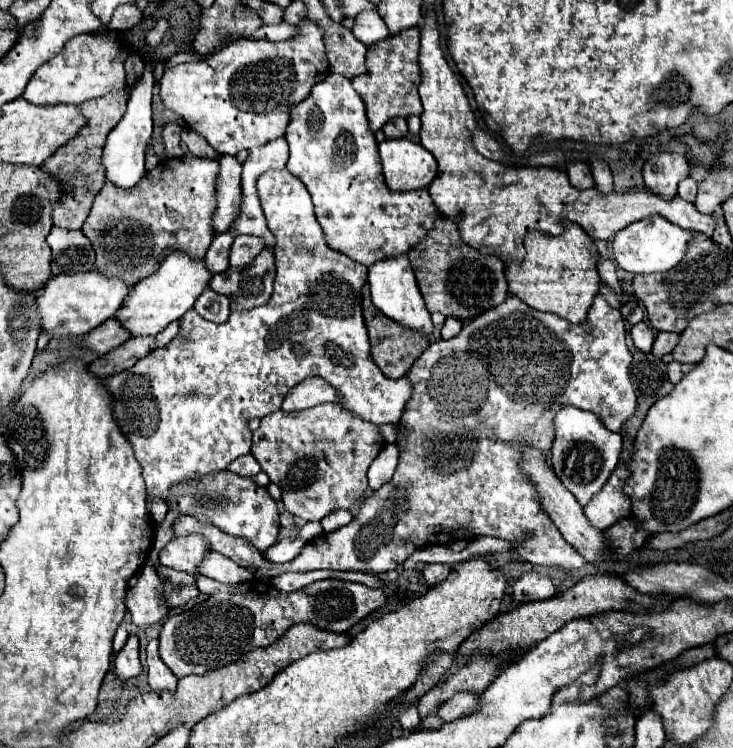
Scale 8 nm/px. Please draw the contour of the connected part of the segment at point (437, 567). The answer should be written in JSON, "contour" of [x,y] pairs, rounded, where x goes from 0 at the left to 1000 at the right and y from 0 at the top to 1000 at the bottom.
{"contour":[[[584,754],[584,775],[587,781],[603,778],[614,767],[614,759],[606,759],[606,754]]]}

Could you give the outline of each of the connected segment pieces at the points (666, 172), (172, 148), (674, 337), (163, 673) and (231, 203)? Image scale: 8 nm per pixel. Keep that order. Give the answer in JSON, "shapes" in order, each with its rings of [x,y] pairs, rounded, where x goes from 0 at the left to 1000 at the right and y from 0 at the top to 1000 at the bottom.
{"shapes":[[[[889,206],[879,219],[879,246],[903,265],[920,265],[925,243],[939,235],[939,217],[930,206]]],[[[229,166],[221,174],[221,184],[224,184],[224,193],[226,193],[226,206],[232,211],[248,211],[251,209],[248,198],[246,198],[246,176],[248,176],[248,171],[240,168],[240,166]]],[[[900,444],[898,452],[895,452],[895,457],[892,457],[892,463],[889,463],[889,473],[898,476],[898,479],[903,479],[906,473],[917,471],[922,465],[922,460],[925,460],[925,447]]],[[[205,856],[199,864],[199,885],[202,885],[202,914],[210,925],[232,922],[237,925],[243,906],[226,893],[226,888],[216,877],[216,856]]],[[[306,206],[297,211],[300,230],[297,230],[297,254],[295,267],[297,278],[292,283],[292,305],[295,310],[306,310],[314,305],[319,291],[327,283],[330,270],[330,254],[327,254],[327,233],[330,222],[322,214],[322,209]]]]}

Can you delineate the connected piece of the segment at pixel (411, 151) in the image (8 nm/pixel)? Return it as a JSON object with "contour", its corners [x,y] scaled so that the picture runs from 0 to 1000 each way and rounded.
{"contour":[[[559,184],[524,187],[518,214],[527,246],[538,257],[581,251],[595,235],[592,209]]]}

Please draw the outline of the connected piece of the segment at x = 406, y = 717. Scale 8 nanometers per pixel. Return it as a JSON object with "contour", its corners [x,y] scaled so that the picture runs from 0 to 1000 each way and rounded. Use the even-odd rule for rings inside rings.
{"contour":[[[557,941],[548,949],[543,949],[543,965],[548,968],[551,976],[559,976],[562,979],[570,971],[570,965],[573,965],[573,957],[570,957],[568,944],[565,941]]]}

